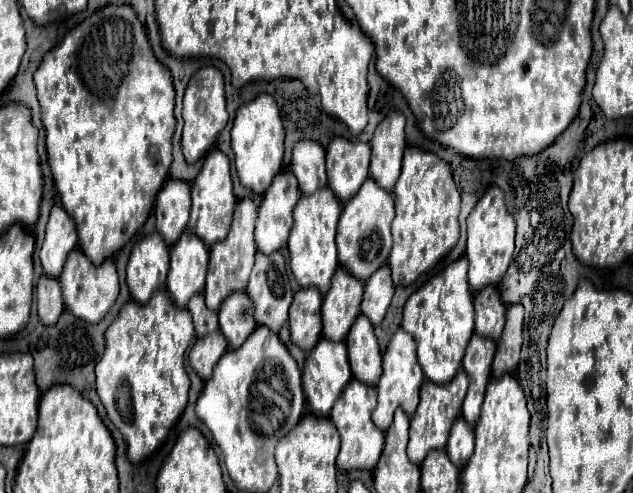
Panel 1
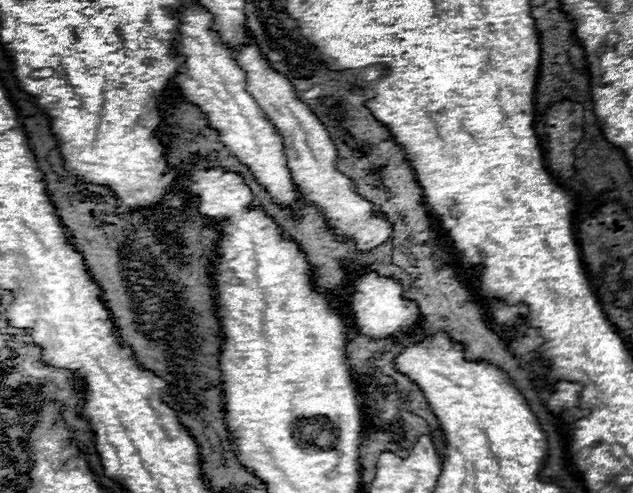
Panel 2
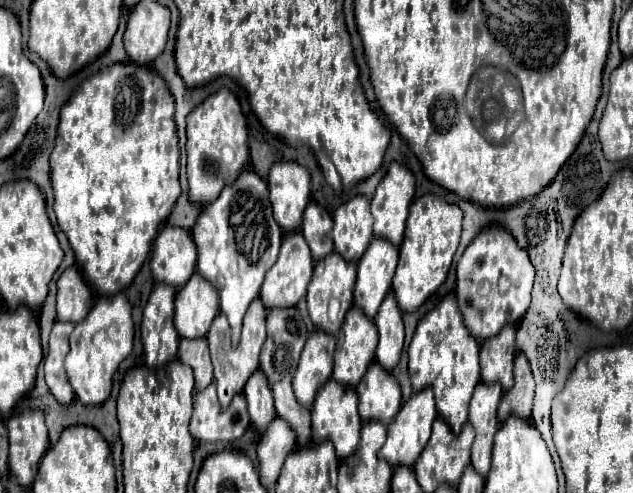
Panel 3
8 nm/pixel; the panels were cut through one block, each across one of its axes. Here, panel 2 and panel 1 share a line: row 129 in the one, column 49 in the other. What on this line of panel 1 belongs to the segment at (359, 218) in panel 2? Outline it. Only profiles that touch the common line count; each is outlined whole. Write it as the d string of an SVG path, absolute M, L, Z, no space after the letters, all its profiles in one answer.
M42 274L38 284L36 284L36 302L38 302L38 316L40 320L50 326L56 324L58 316L64 310L64 300L62 300L62 290L56 278Z

